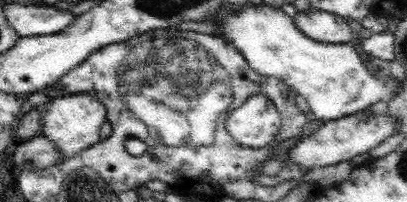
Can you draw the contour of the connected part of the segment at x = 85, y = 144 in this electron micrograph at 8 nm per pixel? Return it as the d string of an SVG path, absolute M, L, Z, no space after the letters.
M88 93L66 94L44 104L40 134L59 153L59 162L70 160L94 146L101 140L99 135L103 122L106 122L105 105Z

